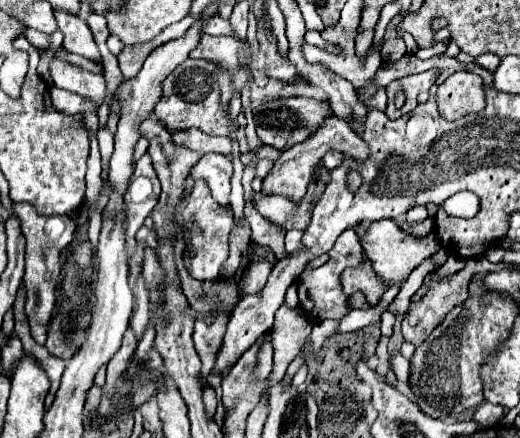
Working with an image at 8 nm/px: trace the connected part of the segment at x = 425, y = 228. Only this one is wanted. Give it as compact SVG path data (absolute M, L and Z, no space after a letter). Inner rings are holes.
M428 217L424 222L409 224L406 220L395 219L396 223L404 232L412 236L424 237L435 230L435 219Z

